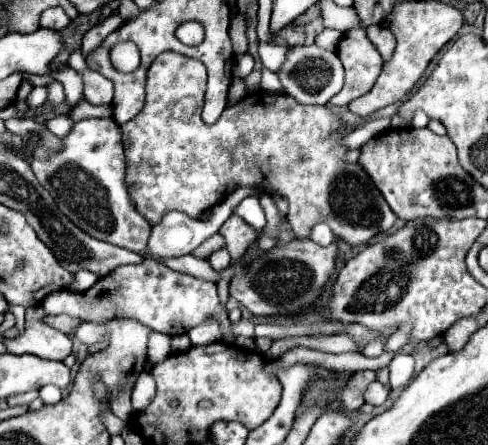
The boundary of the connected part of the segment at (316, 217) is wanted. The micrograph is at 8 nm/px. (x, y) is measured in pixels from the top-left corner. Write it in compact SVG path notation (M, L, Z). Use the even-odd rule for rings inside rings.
M163 52L163 54L159 54L159 56L153 60L151 68L147 70L147 100L145 100L143 110L141 110L131 122L127 122L127 124L121 126L121 130L123 130L125 158L127 158L127 186L129 186L131 198L133 198L135 204L137 204L137 210L139 210L151 224L159 222L159 220L161 220L167 212L171 212L171 210L185 212L185 214L191 216L191 218L199 218L201 212L211 210L215 204L223 202L229 194L233 194L233 190L237 190L237 188L241 188L241 186L257 186L257 190L261 190L261 192L265 192L265 194L277 194L277 196L285 198L287 204L289 204L287 222L291 224L291 228L293 228L293 232L295 232L295 236L297 236L299 240L309 240L309 234L311 234L313 226L319 224L319 222L327 222L329 228L333 230L333 234L335 234L337 238L343 238L345 242L349 242L349 244L353 244L353 246L359 246L359 244L363 244L363 242L369 242L369 240L371 240L373 236L377 236L379 232L389 230L389 228L395 224L397 216L393 214L393 210L391 210L389 204L385 202L383 194L375 188L375 184L371 182L369 174L363 170L363 166L359 166L359 162L355 162L355 164L345 162L345 152L347 152L347 148L341 144L341 140L343 140L341 132L345 130L347 122L345 122L343 118L339 118L337 114L333 114L327 106L303 106L303 104L295 102L295 98L291 98L291 96L287 96L287 94L269 94L269 92L265 92L265 90L257 90L257 92L253 92L253 94L247 94L247 96L245 96L243 100L239 100L235 106L227 106L227 108L223 110L221 118L219 118L215 124L205 124L205 122L201 122L201 110L203 110L204 105L206 84L207 70L206 67L203 66L203 62L193 60L193 58L189 58L189 56L183 56L183 54L177 54L177 52Z

